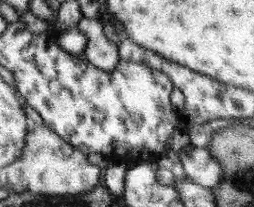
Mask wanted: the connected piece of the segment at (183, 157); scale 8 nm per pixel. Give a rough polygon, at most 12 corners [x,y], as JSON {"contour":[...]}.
{"contour":[[208,146],[180,153],[187,179],[213,190],[223,168]]}

